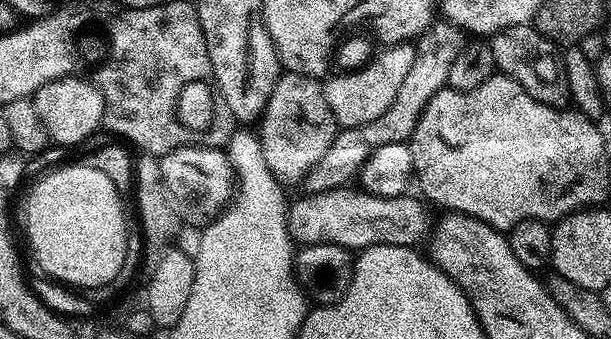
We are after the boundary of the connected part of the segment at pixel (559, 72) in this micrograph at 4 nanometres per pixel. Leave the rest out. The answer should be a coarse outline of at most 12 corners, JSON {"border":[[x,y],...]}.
{"border":[[531,24],[491,34],[496,68],[550,107],[569,104],[564,59]]}

